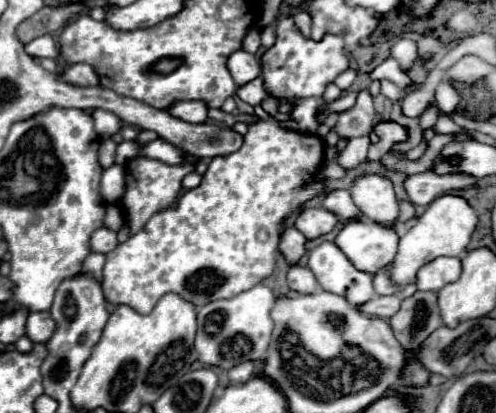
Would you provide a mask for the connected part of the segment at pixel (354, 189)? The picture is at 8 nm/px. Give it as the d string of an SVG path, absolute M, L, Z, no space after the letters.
M368 173L356 177L350 187L354 205L376 223L392 227L398 217L398 201L394 195L392 181L388 177Z

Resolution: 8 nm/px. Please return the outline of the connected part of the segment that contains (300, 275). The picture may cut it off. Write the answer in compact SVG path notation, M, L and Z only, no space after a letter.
M292 265L288 269L288 287L292 291L298 291L298 293L316 293L318 291L318 283L316 283L316 277L314 273L310 273L310 269L306 265Z

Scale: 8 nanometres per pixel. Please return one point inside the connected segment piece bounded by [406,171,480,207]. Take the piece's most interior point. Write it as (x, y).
(422, 189)

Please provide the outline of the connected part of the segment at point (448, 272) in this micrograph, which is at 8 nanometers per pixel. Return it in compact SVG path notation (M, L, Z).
M438 257L418 271L418 291L440 291L444 285L456 281L462 273L458 257Z

